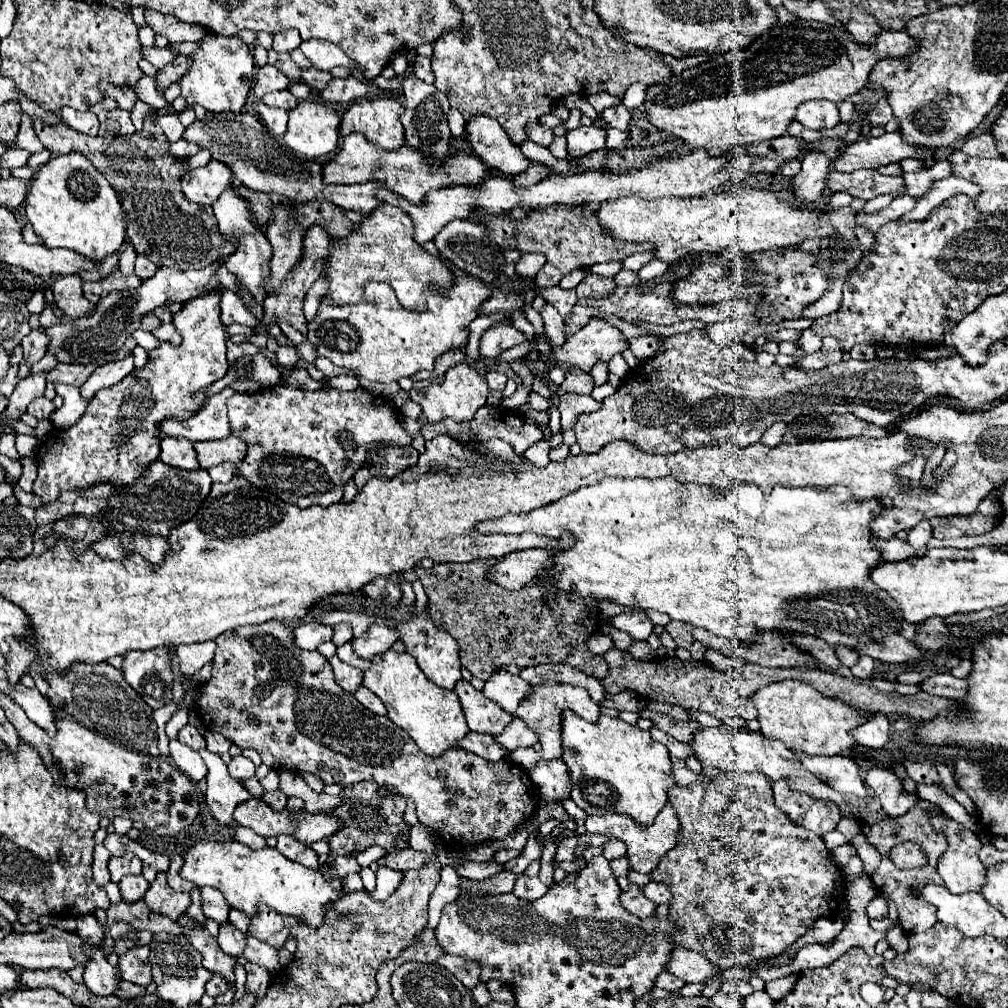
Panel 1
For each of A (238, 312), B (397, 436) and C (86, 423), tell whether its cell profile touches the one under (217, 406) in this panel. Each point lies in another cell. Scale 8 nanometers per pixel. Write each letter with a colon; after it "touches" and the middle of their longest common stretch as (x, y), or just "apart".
A: apart
B: touches (226, 412)
C: touches (177, 417)

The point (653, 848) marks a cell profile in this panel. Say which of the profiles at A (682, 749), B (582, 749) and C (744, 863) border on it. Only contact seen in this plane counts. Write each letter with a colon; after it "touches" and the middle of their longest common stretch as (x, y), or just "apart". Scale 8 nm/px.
A: apart
B: touches (630, 816)
C: touches (678, 838)

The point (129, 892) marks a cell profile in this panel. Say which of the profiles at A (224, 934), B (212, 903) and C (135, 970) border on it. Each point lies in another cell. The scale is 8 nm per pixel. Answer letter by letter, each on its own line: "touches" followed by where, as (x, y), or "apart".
A: apart
B: apart
C: apart

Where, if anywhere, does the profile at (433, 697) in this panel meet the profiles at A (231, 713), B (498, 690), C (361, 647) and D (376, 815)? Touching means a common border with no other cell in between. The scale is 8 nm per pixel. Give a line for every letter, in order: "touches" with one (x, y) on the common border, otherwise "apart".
A: touches (414, 740)
B: apart
C: touches (380, 654)
D: apart

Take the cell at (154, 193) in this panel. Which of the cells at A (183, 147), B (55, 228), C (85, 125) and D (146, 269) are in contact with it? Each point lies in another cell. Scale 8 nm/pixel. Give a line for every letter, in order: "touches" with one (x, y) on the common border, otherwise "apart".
A: touches (171, 154)
B: touches (106, 179)
C: touches (78, 130)
D: touches (148, 259)

